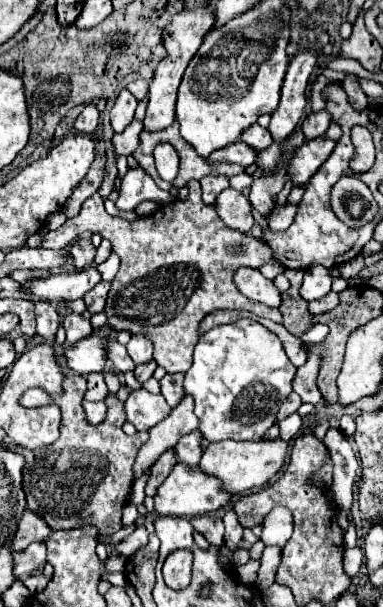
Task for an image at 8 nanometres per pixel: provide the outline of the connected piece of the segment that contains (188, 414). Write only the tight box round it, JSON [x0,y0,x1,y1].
[134,395,198,479]

